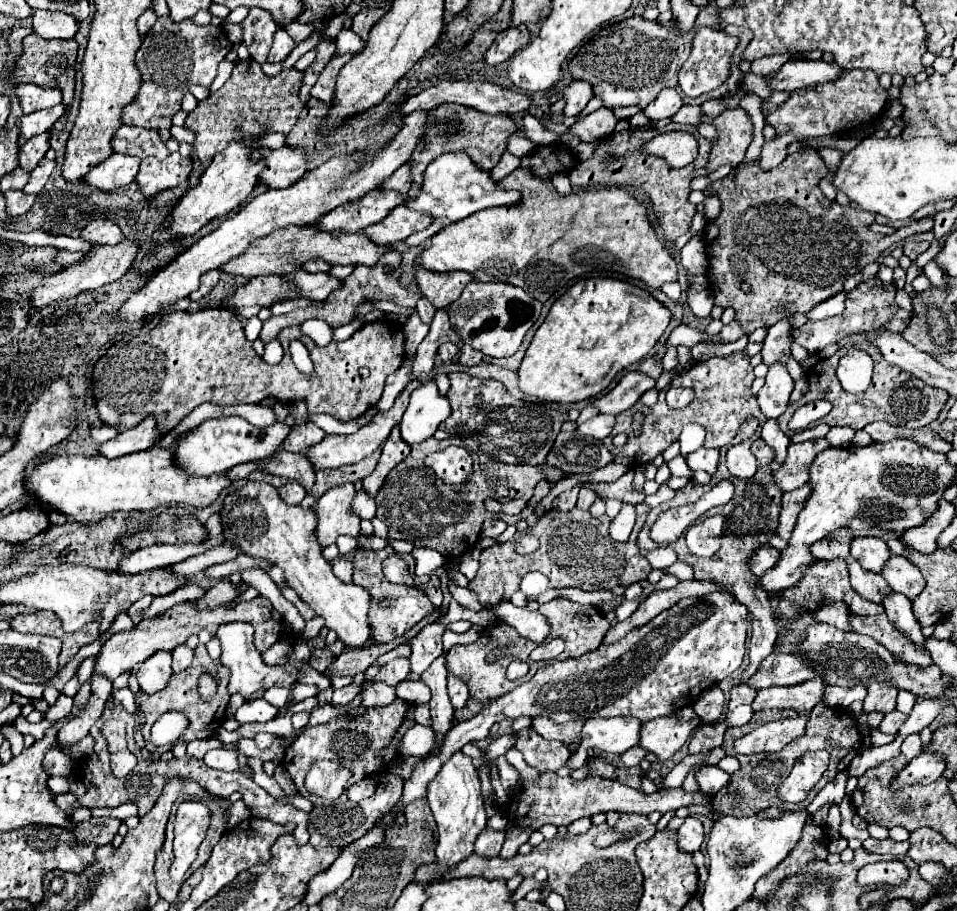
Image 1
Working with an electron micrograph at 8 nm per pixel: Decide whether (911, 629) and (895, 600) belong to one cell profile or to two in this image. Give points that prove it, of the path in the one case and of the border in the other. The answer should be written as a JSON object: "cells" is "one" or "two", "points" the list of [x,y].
{"cells":"one","points":[[903,614]]}

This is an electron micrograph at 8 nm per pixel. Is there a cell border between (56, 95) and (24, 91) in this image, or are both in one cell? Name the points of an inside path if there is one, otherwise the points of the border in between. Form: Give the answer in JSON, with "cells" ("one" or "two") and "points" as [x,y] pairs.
{"cells":"one","points":[[35,96]]}

